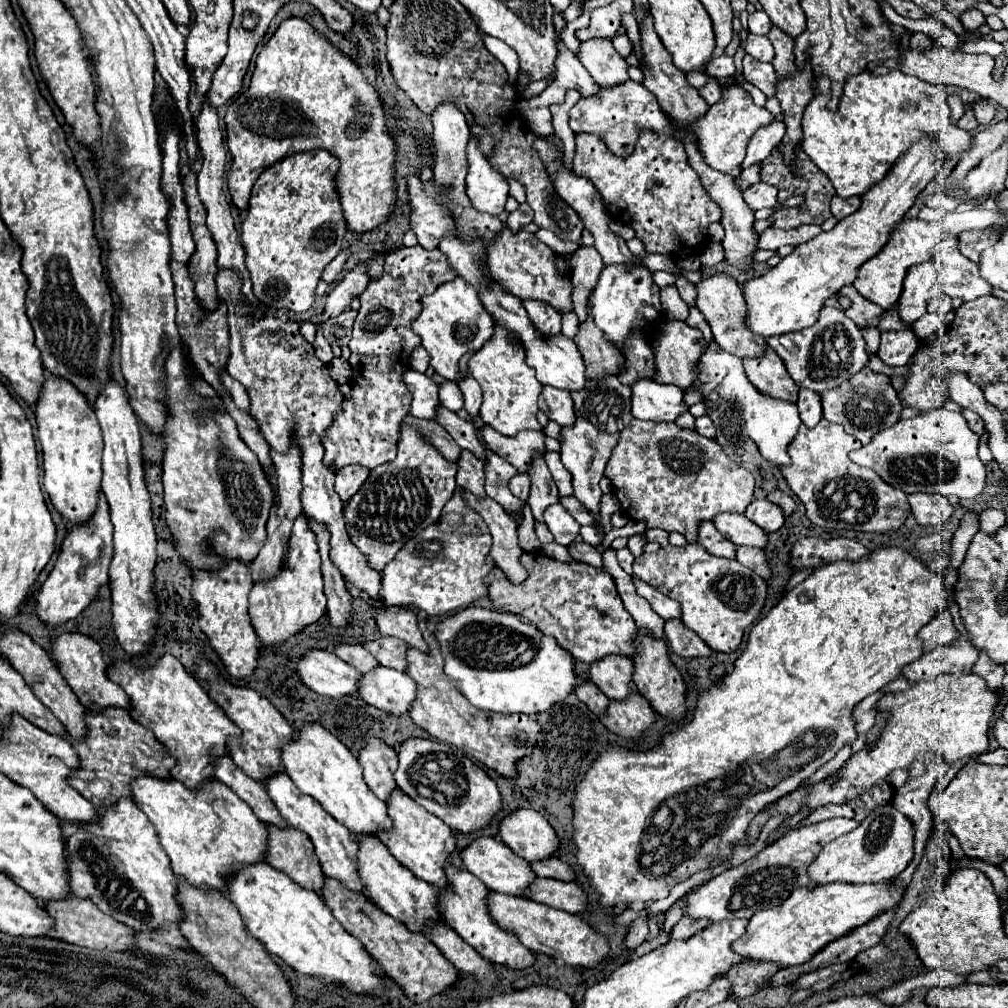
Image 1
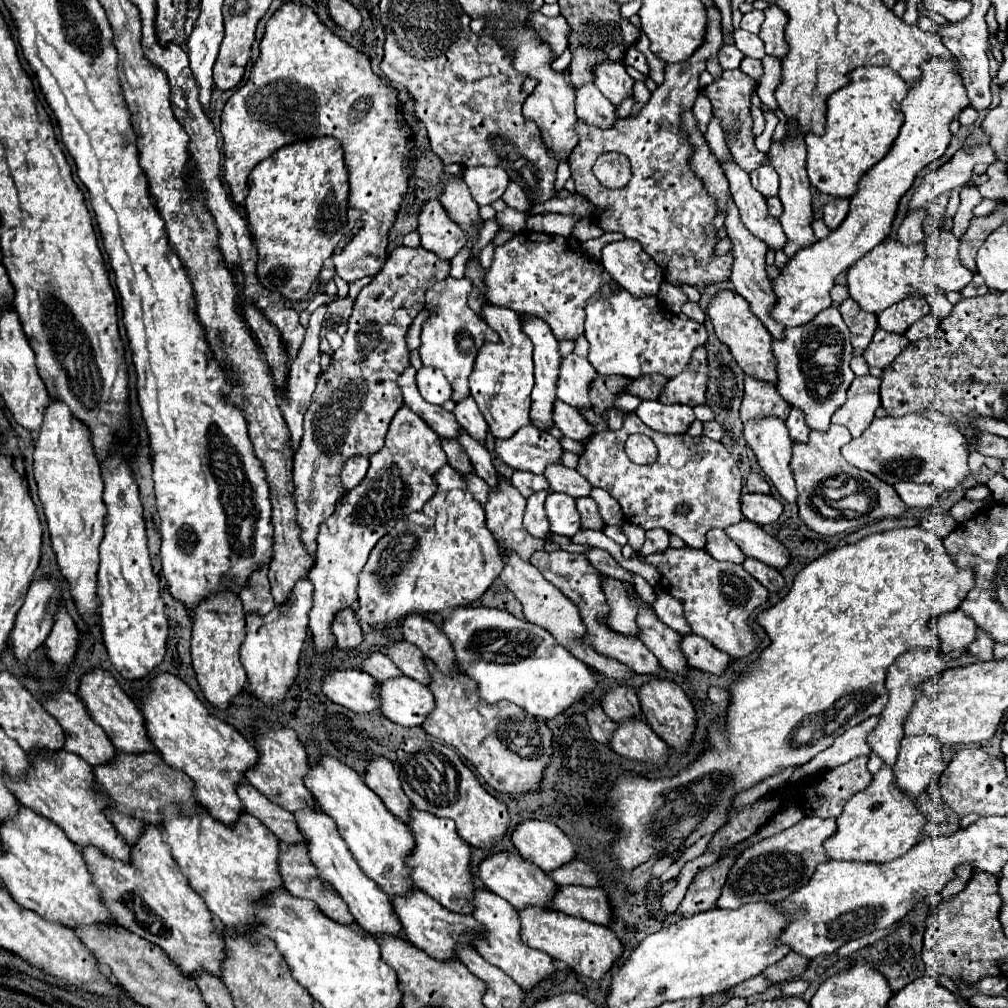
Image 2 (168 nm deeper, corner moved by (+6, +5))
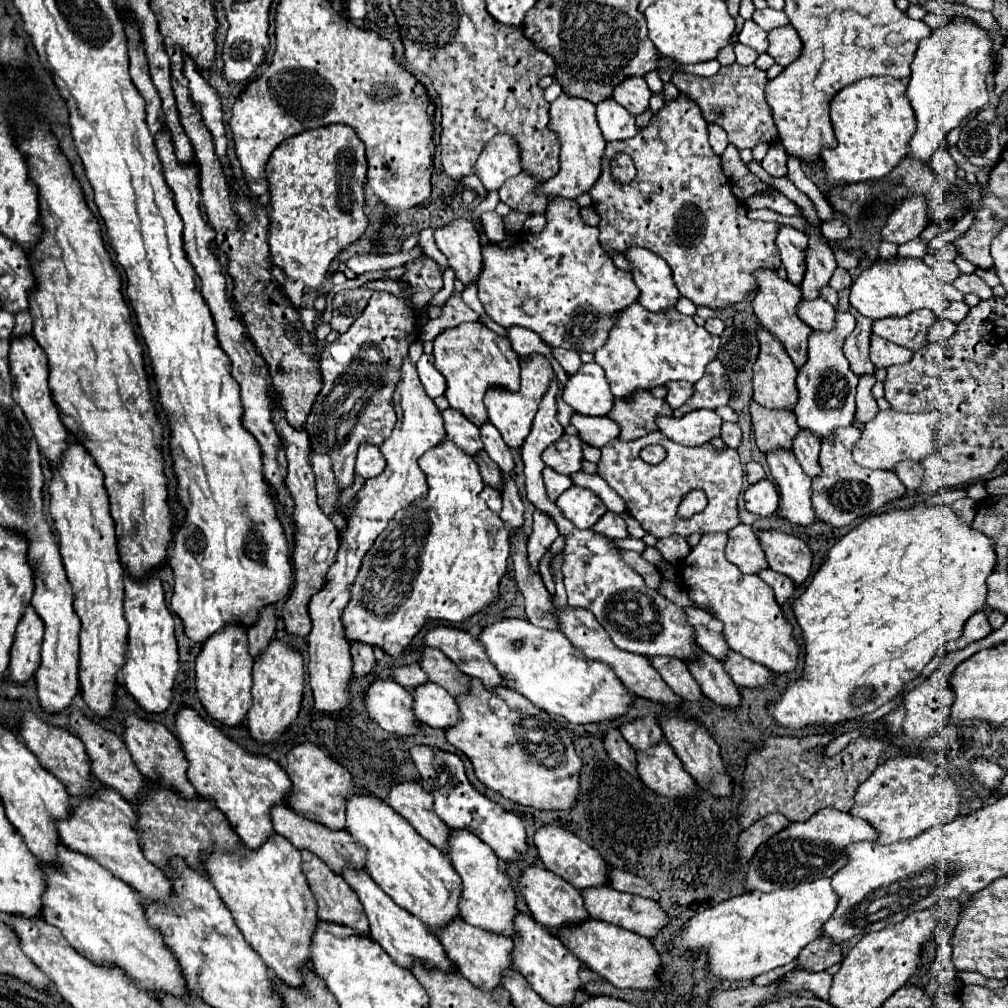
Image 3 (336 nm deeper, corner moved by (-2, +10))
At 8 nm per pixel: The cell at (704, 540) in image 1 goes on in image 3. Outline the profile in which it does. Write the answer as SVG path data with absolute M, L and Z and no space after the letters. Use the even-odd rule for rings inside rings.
M736 525L734 529L728 531L728 537L730 539L726 545L726 557L732 565L742 569L742 573L746 575L758 575L758 571L768 569L764 551L752 527Z

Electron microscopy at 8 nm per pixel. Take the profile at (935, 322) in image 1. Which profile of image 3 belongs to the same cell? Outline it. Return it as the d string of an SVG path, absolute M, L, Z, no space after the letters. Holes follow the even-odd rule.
M936 319L934 325L930 327L930 333L928 333L928 341L948 341L956 331L956 325L946 321L946 319Z

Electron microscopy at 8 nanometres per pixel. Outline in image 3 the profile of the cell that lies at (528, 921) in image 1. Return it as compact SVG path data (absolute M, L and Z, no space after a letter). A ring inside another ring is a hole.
M588 919L584 923L572 925L568 929L556 931L558 939L580 959L584 961L594 973L610 981L614 987L620 989L640 989L640 991L658 991L662 987L662 973L660 973L660 953L652 945L650 939L626 931L618 925Z

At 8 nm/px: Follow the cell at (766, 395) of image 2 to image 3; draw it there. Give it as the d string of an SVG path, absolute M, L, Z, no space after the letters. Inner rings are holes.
M752 401L750 413L756 445L764 455L774 449L792 449L792 441L800 431L792 411L766 409Z

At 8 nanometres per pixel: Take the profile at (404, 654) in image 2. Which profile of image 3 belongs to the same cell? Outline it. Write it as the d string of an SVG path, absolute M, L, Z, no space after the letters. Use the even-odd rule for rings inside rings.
M426 647L422 653L420 667L430 677L432 683L438 683L454 697L466 695L470 691L470 677L462 675L458 667L440 649Z

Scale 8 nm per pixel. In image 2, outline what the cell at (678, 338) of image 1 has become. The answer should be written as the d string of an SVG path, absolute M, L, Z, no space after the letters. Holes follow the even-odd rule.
M698 346L692 352L688 366L678 376L668 378L658 400L660 402L686 402L688 406L704 404L706 378L708 378L706 348Z

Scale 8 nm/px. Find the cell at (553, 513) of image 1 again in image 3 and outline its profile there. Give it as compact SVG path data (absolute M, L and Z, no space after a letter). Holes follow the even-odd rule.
M572 485L568 491L564 491L556 505L562 509L562 513L578 527L578 529L590 529L594 521L598 521L608 509L602 503L602 499L584 487Z

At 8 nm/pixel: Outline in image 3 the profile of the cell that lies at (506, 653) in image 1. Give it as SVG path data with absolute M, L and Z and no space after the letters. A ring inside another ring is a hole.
M502 619L486 627L478 639L484 643L490 661L506 677L508 687L522 693L526 699L532 701L532 705L536 705L538 709L546 711L552 717L562 715L566 721L574 725L602 723L602 721L624 717L626 711L634 705L634 695L624 687L622 681L618 681L618 675L614 673L614 669L608 667L606 663L584 657L584 653L572 647L572 643L566 637L562 637L560 631L538 629L536 625L524 619Z

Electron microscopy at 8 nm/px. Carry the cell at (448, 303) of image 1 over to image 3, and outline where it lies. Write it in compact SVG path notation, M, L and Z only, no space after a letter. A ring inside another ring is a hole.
M462 323L454 329L446 329L440 337L434 339L434 367L446 379L444 397L452 409L462 411L476 427L482 427L488 421L484 395L488 389L506 389L518 391L520 387L520 359L514 353L510 339L496 335L480 323Z

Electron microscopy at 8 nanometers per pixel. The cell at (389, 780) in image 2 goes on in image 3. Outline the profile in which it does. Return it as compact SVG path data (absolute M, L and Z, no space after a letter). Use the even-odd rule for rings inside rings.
M414 781L394 785L390 791L388 805L400 813L428 843L438 847L442 853L450 851L450 827L434 813L434 797Z

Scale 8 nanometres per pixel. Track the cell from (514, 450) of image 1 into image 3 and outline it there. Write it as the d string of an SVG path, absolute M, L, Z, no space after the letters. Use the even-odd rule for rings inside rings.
M562 435L546 453L542 453L544 463L562 475L572 475L582 471L582 439L574 435Z

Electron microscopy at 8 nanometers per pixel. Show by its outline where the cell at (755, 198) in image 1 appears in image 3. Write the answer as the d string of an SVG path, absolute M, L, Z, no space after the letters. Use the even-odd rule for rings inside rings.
M772 143L764 161L762 161L762 167L766 169L766 173L770 173L772 177L786 177L786 151L782 149L780 143Z

